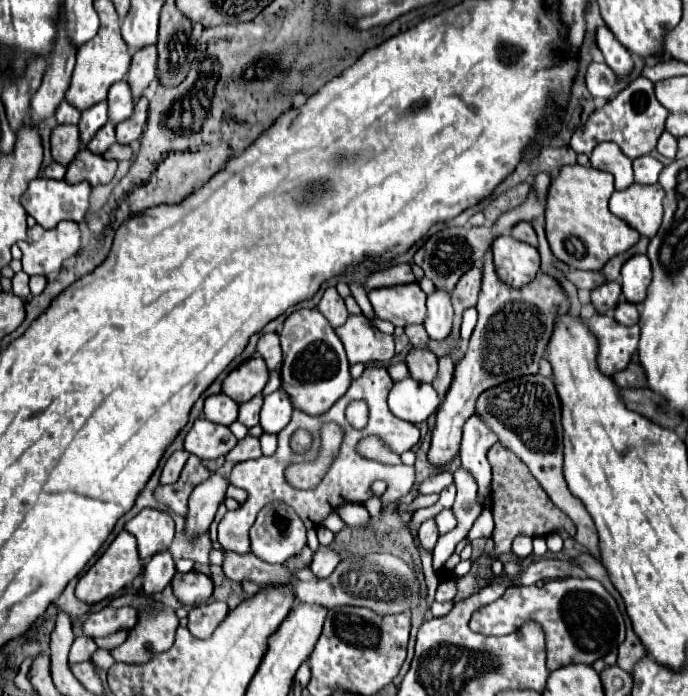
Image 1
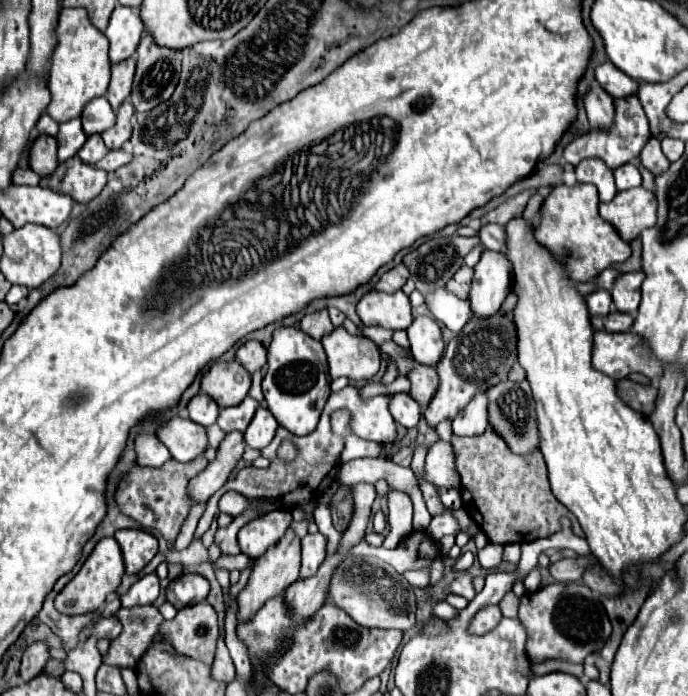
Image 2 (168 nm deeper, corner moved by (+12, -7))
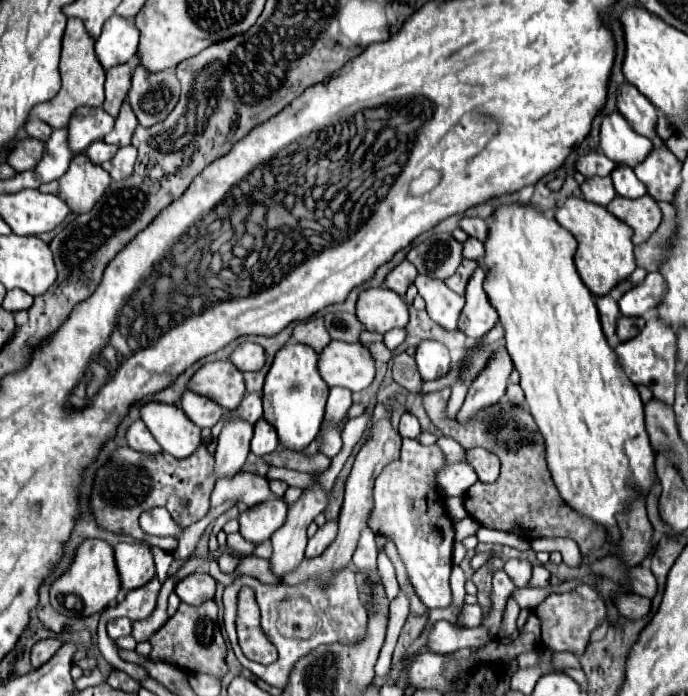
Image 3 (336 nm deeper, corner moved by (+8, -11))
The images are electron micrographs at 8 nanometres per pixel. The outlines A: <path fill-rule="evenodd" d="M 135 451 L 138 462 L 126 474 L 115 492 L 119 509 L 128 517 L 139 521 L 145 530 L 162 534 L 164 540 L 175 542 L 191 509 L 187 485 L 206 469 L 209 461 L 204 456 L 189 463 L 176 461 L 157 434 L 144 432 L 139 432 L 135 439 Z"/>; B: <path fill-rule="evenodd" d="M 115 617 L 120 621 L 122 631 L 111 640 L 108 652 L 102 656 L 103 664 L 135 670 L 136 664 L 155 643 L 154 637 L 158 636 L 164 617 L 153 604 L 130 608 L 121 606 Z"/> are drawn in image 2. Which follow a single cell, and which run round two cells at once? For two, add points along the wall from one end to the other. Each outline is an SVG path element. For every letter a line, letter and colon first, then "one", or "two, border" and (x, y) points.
A: two, border (172, 458), (157, 469), (136, 464)
B: one

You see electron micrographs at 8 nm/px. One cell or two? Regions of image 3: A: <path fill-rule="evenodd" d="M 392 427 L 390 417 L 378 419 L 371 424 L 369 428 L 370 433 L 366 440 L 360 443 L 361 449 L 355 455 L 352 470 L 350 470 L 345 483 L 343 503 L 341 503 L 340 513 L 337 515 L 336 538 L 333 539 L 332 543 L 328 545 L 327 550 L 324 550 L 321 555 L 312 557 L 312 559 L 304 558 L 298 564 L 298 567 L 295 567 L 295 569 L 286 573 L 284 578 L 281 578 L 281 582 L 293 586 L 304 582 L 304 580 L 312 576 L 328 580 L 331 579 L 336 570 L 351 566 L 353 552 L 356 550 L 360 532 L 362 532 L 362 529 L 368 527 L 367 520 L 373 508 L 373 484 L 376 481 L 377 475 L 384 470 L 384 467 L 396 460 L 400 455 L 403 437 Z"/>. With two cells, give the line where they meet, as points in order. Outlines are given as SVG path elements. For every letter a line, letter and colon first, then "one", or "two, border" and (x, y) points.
A: one

